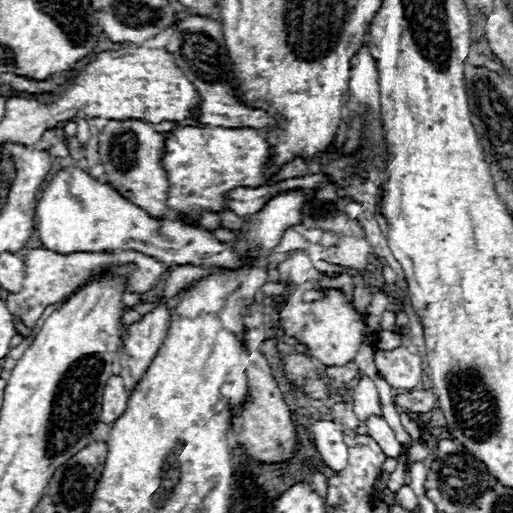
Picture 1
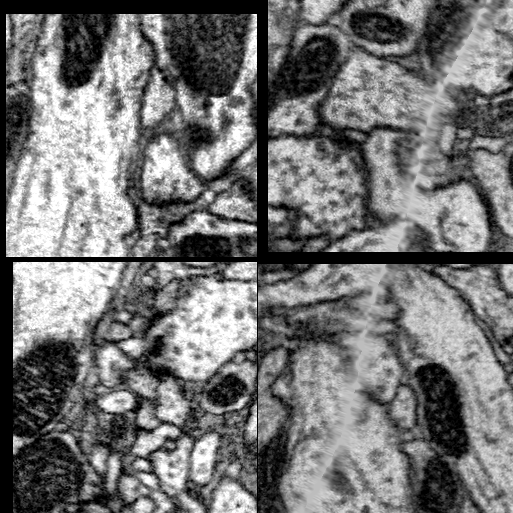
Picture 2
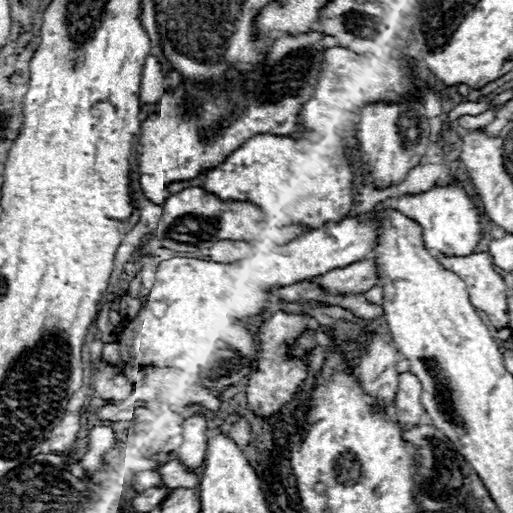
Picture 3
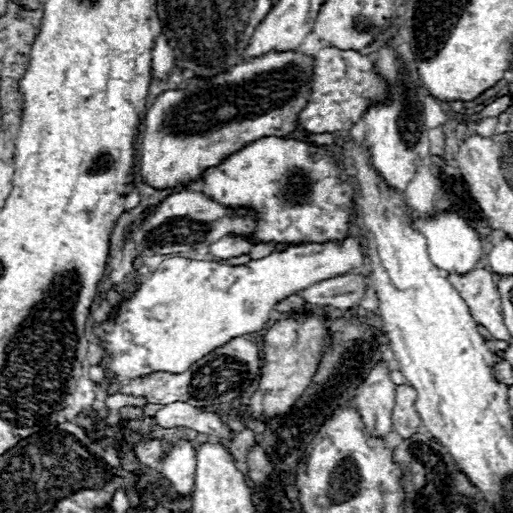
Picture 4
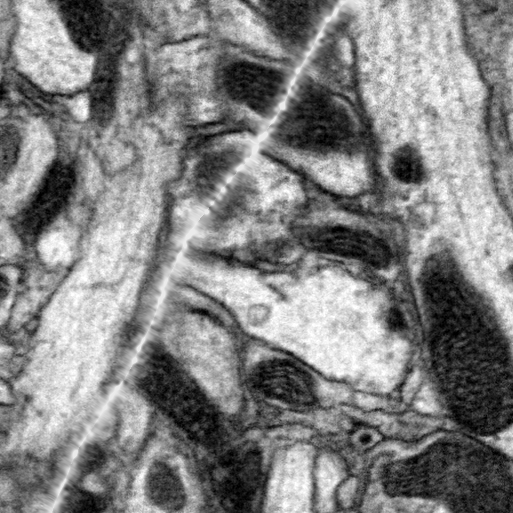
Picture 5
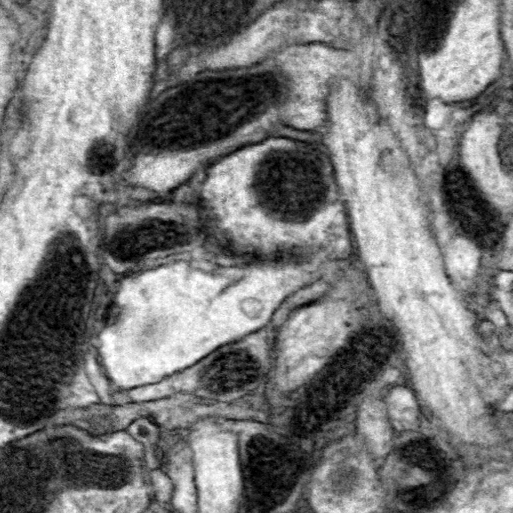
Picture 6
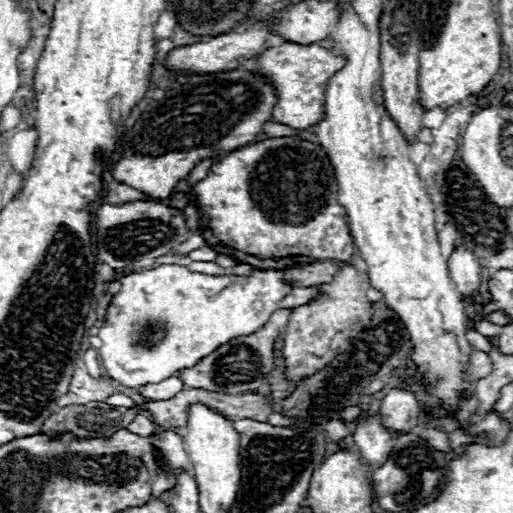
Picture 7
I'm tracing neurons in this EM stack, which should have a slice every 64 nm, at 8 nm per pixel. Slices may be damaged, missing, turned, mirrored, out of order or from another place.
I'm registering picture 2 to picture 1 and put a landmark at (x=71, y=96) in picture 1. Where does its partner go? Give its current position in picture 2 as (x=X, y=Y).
(x=455, y=107)

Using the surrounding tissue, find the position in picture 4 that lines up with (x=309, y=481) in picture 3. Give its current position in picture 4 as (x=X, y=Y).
(x=308, y=496)

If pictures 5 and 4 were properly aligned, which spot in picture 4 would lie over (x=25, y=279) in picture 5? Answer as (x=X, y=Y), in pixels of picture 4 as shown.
(x=491, y=286)

